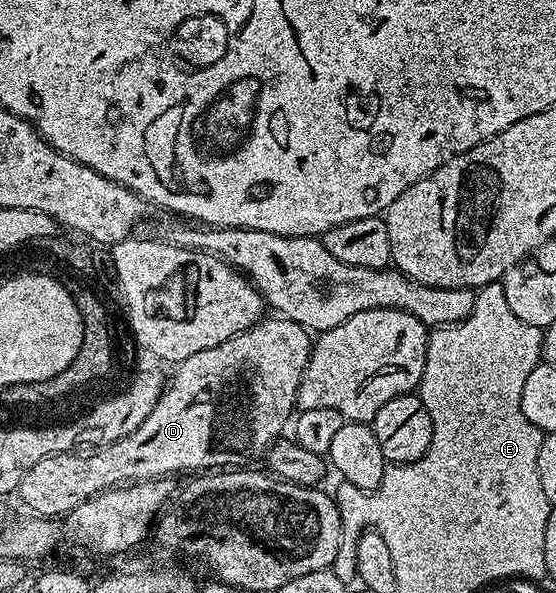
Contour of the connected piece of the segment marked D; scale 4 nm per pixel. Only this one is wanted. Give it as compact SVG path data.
M264 317L254 327L250 327L249 330L229 337L229 341L221 341L221 345L213 345L213 349L201 349L201 353L193 353L193 357L189 357L184 363L178 364L174 368L175 376L169 379L166 384L163 396L157 401L153 413L149 413L149 417L145 417L145 421L141 421L138 429L133 433L129 433L129 437L125 437L119 443L113 444L112 447L104 447L94 453L68 453L66 455L45 457L41 461L37 461L37 465L33 465L33 469L29 469L29 473L25 473L25 477L20 481L17 488L17 495L23 498L24 505L31 510L28 512L34 513L39 517L62 517L70 513L77 505L81 505L85 500L101 494L102 491L110 491L112 487L141 483L148 479L172 477L171 475L177 474L178 471L199 471L202 467L211 467L207 469L243 469L248 465L254 464L251 462L258 455L259 458L266 456L267 452L271 450L271 446L282 436L279 434L286 427L288 430L289 424L292 422L293 412L296 410L295 398L297 397L297 389L301 385L301 377L309 365L309 357L313 346L312 336L306 327L303 327L300 323L295 323L291 319L271 318L275 319Z

